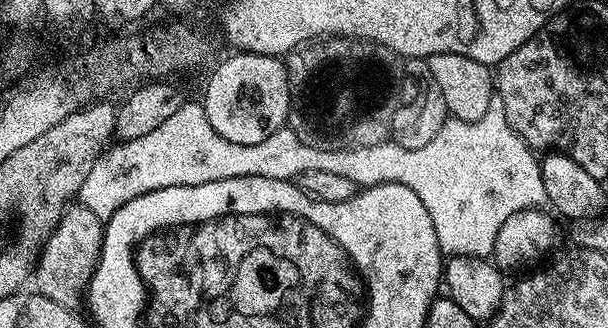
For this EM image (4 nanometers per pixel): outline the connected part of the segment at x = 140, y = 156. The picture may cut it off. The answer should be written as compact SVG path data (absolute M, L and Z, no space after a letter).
M493 95L486 115L477 121L458 121L449 119L444 122L442 131L426 143L426 147L407 149L389 139L374 147L354 147L338 151L322 151L318 147L310 147L294 135L287 127L276 129L262 143L247 145L246 143L230 143L210 127L203 111L188 113L181 111L170 115L154 131L136 139L113 144L100 154L94 167L90 167L90 175L82 179L82 187L78 194L79 204L85 205L94 215L107 219L118 211L122 203L134 199L143 193L149 193L162 187L178 187L179 185L197 185L198 183L214 183L222 179L234 179L246 175L262 175L266 179L282 179L292 181L298 179L306 171L331 171L350 179L358 187L381 185L382 183L402 183L402 187L410 187L418 199L426 207L430 219L434 223L434 231L438 235L441 254L448 257L492 257L494 239L498 239L498 231L502 231L502 223L523 209L535 209L546 202L546 187L542 187L542 175L537 154L528 148L528 144L519 137L506 123L506 111L502 107L502 99Z

